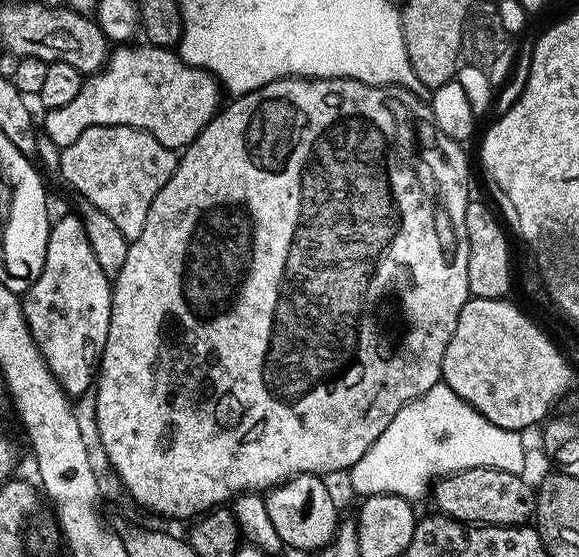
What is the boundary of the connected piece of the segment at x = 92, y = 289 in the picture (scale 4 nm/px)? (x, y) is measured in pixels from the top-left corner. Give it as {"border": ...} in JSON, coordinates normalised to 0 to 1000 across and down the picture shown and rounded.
{"border":[[[135,382],[116,384],[111,391],[97,390],[85,417],[78,481],[71,481],[71,496],[64,496],[60,508],[38,530],[36,540],[47,587],[71,639],[85,654],[92,675],[119,711],[143,707],[150,698],[152,706],[166,684],[168,645],[181,625],[181,610],[188,603],[193,512],[193,501],[187,499],[174,474],[168,474],[161,445],[154,445],[154,424],[147,424],[142,390]]]}

